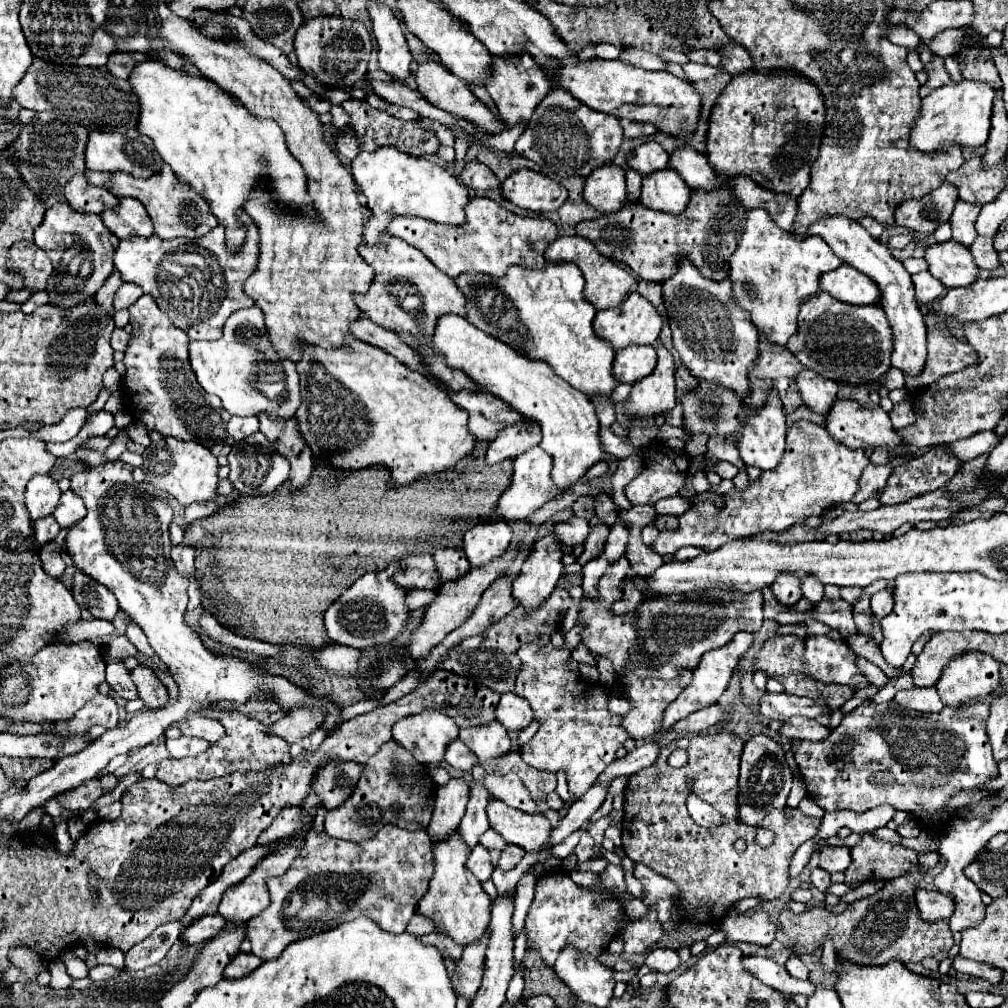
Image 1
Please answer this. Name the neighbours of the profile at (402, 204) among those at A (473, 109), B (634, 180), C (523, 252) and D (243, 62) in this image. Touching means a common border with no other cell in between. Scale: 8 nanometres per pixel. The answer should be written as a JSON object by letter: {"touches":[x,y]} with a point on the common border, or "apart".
{"A":"apart","B":"apart","C":{"touches":[430,219]},"D":{"touches":[365,222]}}

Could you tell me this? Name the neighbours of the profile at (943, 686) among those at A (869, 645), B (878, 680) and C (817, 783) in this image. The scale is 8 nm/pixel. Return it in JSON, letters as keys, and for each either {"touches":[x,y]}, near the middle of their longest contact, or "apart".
{"A":"apart","B":"apart","C":{"touches":[963,704]}}

